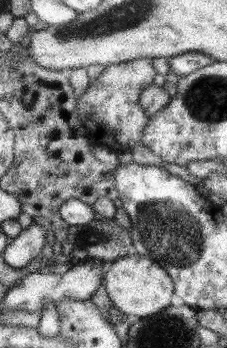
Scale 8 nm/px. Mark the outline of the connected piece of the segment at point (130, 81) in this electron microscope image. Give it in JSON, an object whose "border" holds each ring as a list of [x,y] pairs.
{"border":[[[140,58],[104,67],[97,79],[89,82],[86,91],[77,96],[76,107],[80,123],[87,129],[90,144],[121,152],[142,143],[149,115],[139,101],[141,93],[153,83],[156,74],[153,59]]]}

